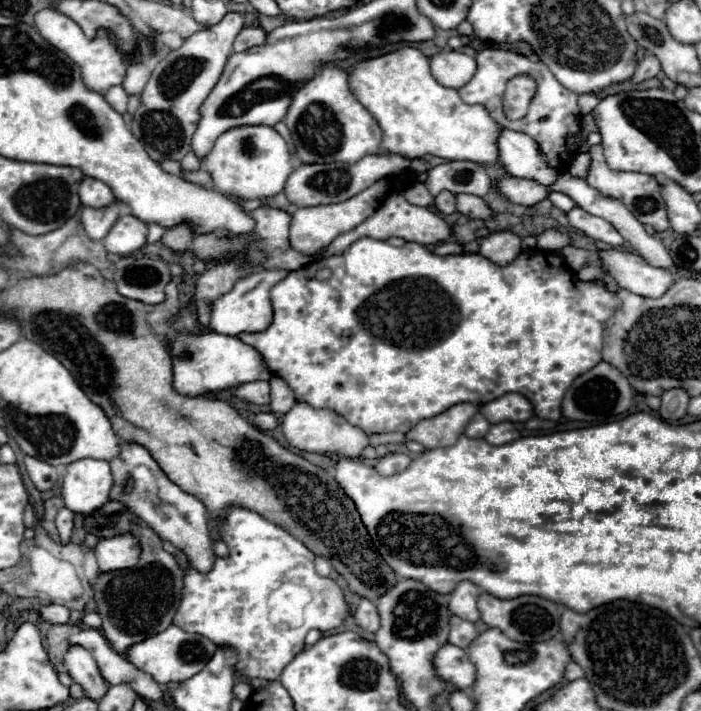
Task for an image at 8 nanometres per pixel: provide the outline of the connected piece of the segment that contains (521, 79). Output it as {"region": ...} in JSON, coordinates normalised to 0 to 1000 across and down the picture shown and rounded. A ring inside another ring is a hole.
{"region":[[[740,104],[740,107],[729,110],[723,124],[720,124],[720,135],[718,135],[720,163],[726,169],[746,166],[752,160],[755,143],[760,141],[763,129],[766,129],[766,118],[763,118],[763,113],[757,107]]]}

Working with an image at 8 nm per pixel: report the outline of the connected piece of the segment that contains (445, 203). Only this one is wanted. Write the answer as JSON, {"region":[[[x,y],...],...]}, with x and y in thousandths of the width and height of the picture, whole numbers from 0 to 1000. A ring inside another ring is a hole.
{"region":[[[638,267],[629,270],[629,273],[621,278],[621,293],[623,293],[623,298],[629,298],[629,301],[646,301],[646,298],[649,298],[649,273],[641,273]]]}

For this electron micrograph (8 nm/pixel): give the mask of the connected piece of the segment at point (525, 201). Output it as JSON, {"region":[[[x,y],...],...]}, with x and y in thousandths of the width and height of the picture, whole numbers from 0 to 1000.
{"region":[[[735,248],[712,250],[706,264],[720,281],[740,290],[763,290],[766,284],[777,281],[783,273],[783,264],[772,262],[769,256],[760,256],[755,250],[735,250]]]}

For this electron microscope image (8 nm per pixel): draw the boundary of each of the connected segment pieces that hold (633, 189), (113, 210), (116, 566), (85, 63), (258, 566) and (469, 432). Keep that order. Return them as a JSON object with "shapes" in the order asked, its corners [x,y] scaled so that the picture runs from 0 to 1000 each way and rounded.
{"shapes":[[[[852,203],[852,205],[843,205],[840,208],[840,217],[843,217],[843,236],[840,236],[840,248],[837,248],[837,259],[846,262],[849,267],[854,267],[857,273],[869,276],[869,278],[880,278],[886,281],[897,298],[914,312],[914,315],[926,315],[932,318],[937,326],[954,321],[954,309],[951,309],[951,295],[949,295],[949,284],[943,278],[943,270],[940,270],[940,256],[937,250],[926,248],[926,245],[912,245],[912,242],[877,242],[877,239],[869,239],[863,225],[860,225],[860,208]]],[[[170,284],[150,293],[118,293],[116,298],[121,329],[130,338],[147,338],[167,307],[170,307]]],[[[170,751],[141,759],[136,768],[136,782],[141,790],[141,805],[175,802],[195,793],[195,785],[201,782],[201,768],[193,751]]],[[[78,11],[56,14],[50,20],[50,37],[53,37],[56,48],[70,62],[81,65],[81,70],[87,70],[90,76],[98,76],[98,82],[104,82],[104,87],[110,87],[116,93],[118,113],[130,127],[147,129],[147,127],[155,127],[158,121],[175,115],[175,110],[178,110],[178,84],[175,84],[175,76],[167,70],[158,48],[153,42],[141,42],[134,55],[127,55],[101,25],[96,25],[93,20],[87,20]]],[[[327,712],[318,729],[312,729],[312,748],[327,771],[321,785],[307,785],[298,805],[287,807],[270,793],[264,799],[264,824],[258,850],[250,864],[250,878],[261,886],[287,892],[315,911],[330,911],[338,917],[335,942],[352,954],[398,956],[401,942],[435,911],[435,895],[441,886],[452,883],[458,889],[484,883],[492,869],[501,866],[498,850],[489,830],[472,813],[461,813],[449,805],[449,779],[412,748],[389,740],[381,729],[347,712]]],[[[680,579],[680,582],[672,588],[672,594],[666,596],[663,613],[669,613],[669,616],[689,616],[689,613],[695,610],[695,605],[698,605],[698,594]]]]}

